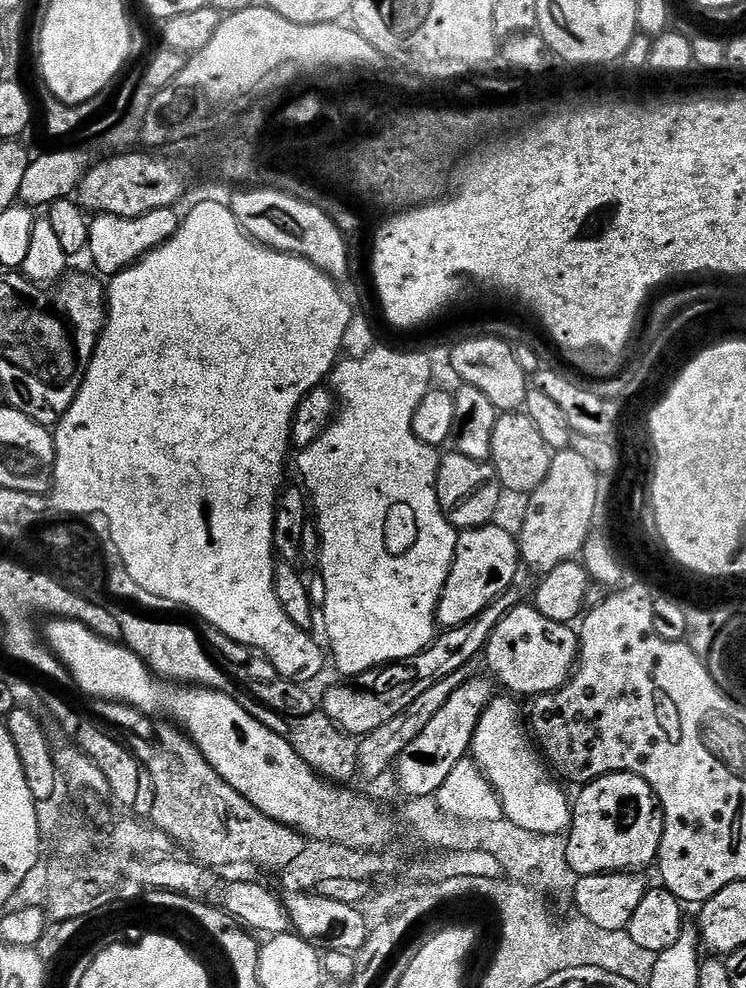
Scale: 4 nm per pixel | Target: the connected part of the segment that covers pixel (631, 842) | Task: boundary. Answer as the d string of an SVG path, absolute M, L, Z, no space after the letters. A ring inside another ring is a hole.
M611 772L608 776L599 776L597 780L583 785L579 789L580 797L575 797L572 809L572 823L566 833L563 863L569 873L576 872L577 877L603 872L636 872L647 866L655 865L660 849L661 817L658 815L656 796L642 778L629 772Z

